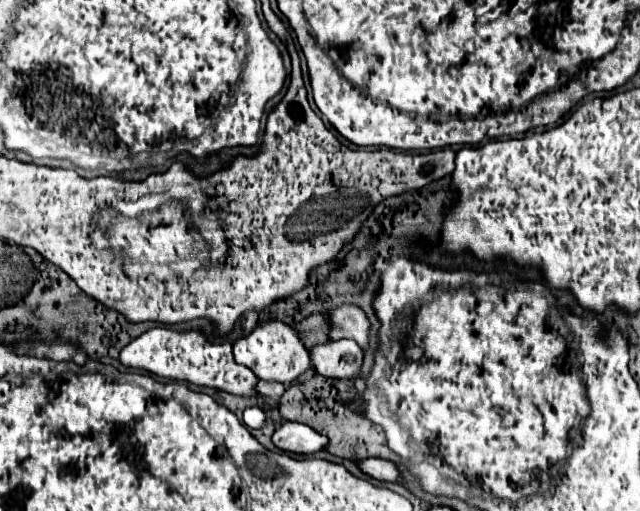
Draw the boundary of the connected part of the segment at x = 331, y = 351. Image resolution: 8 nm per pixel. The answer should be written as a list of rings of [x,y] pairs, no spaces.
[[[340,339],[326,345],[316,345],[310,351],[310,359],[316,371],[324,377],[356,379],[360,377],[364,353],[352,339]]]

